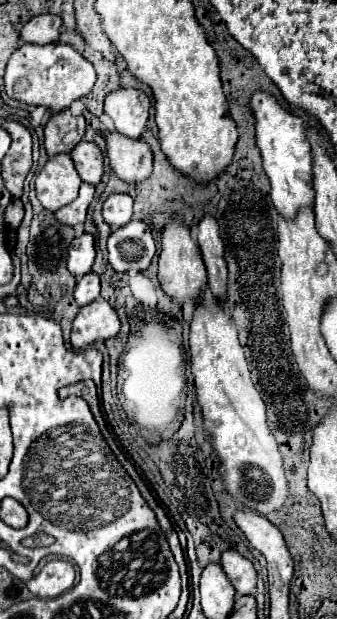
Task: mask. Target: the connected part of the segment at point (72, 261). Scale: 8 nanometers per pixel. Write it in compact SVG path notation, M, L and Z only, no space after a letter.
M84 233L80 237L74 237L68 253L68 271L74 277L82 277L92 269L94 263L94 237L90 233Z

